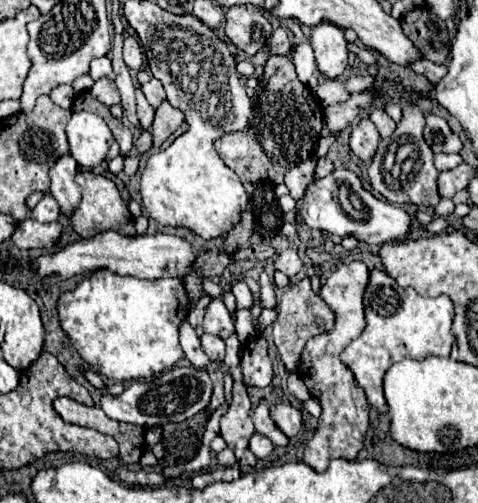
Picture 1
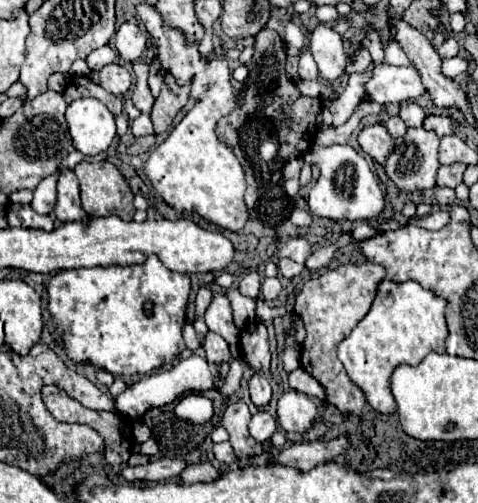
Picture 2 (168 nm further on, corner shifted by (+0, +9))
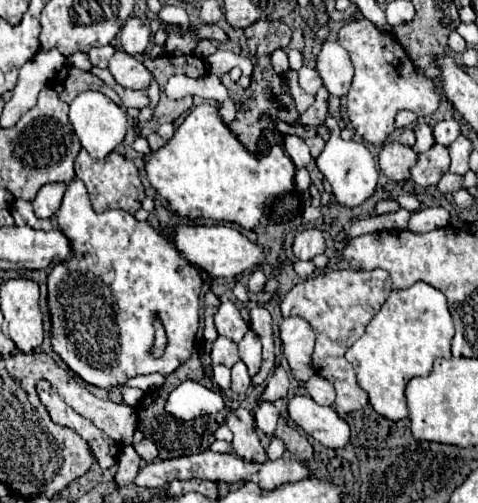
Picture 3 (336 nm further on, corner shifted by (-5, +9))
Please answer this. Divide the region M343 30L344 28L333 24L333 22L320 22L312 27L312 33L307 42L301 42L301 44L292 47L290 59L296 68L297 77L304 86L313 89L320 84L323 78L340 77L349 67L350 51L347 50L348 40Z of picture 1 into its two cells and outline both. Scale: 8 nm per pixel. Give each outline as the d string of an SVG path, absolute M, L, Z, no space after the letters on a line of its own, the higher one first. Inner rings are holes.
M320 22L312 27L310 41L317 61L317 68L323 78L340 77L349 67L347 38L344 28L333 22Z
M309 38L307 42L301 42L292 47L290 59L296 68L297 77L304 86L313 89L320 84L323 75L317 68L317 61Z

